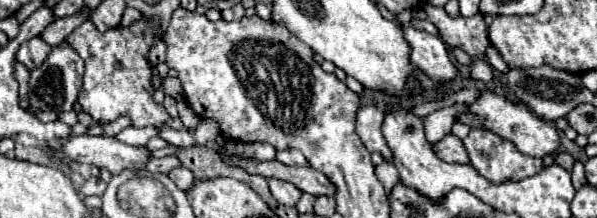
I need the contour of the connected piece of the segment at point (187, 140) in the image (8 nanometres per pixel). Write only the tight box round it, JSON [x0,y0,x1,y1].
[161,124,195,146]

